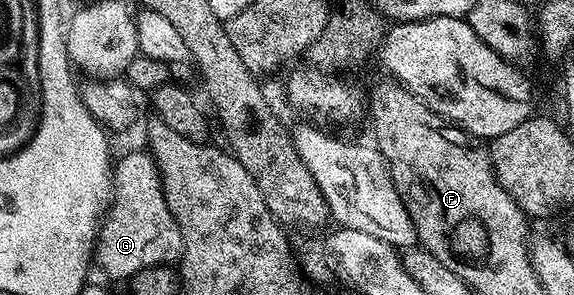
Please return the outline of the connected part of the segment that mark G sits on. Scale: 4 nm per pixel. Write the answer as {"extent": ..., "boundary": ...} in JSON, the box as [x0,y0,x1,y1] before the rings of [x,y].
{"extent":[95,151,175,279],"boundary":[[[133,151],[126,152],[124,156],[116,162],[113,175],[113,193],[117,198],[113,201],[113,206],[109,209],[109,218],[105,221],[105,226],[101,229],[97,241],[95,237],[95,261],[102,265],[113,277],[125,277],[131,279],[143,267],[152,265],[164,265],[172,262],[175,257],[175,226],[173,216],[167,207],[167,199],[161,190],[161,178],[157,175],[157,165],[148,152],[143,151],[143,165],[133,165],[133,171],[125,175],[125,165],[133,159]]]}

